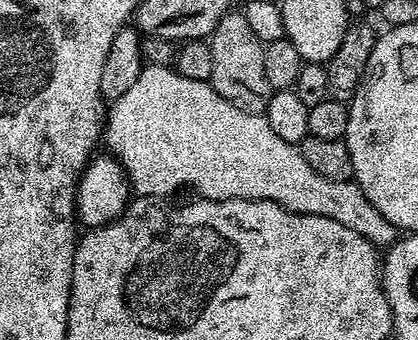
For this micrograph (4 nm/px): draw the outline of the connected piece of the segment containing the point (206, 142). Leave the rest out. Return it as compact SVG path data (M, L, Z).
M152 65L142 66L139 77L135 77L135 85L131 85L131 89L127 89L127 93L123 93L118 99L112 100L110 109L107 111L107 122L103 127L103 143L109 146L112 154L115 156L125 174L128 175L132 190L141 197L161 197L157 195L173 195L176 191L181 191L184 187L194 187L196 193L202 199L270 199L272 203L278 203L280 207L285 207L289 211L294 211L300 215L318 215L319 217L331 217L331 221L339 221L339 225L347 225L347 229L359 233L363 237L367 237L367 241L371 241L373 246L378 249L388 249L397 242L399 238L398 228L391 225L391 221L387 221L387 217L383 217L383 213L379 213L379 209L375 209L375 205L371 205L371 201L367 201L367 197L363 193L363 189L356 181L327 181L327 177L319 177L319 173L315 173L315 169L311 169L311 165L307 165L306 159L303 157L300 146L283 141L283 137L275 134L275 129L271 129L271 125L265 120L264 114L245 111L241 107L236 107L231 101L227 101L223 97L219 97L219 93L213 91L212 86L203 80L191 80L185 77L173 67L154 67Z

